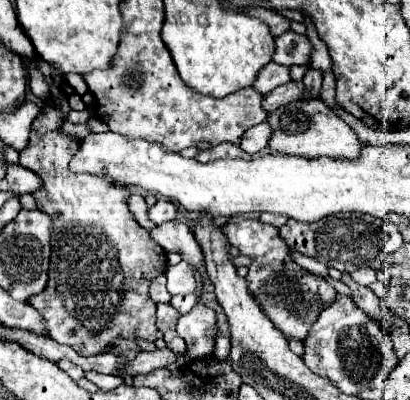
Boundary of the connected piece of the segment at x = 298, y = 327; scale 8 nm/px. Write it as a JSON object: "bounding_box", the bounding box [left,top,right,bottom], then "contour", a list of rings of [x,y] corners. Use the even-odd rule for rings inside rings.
{"bounding_box":[222,220,338,342],"contour":[[[232,220],[222,226],[228,242],[240,250],[242,256],[252,258],[246,274],[250,296],[260,304],[262,312],[286,336],[304,342],[312,324],[318,320],[320,310],[338,298],[338,292],[322,276],[314,276],[292,260],[290,246],[278,236],[276,226],[258,220]]]}

